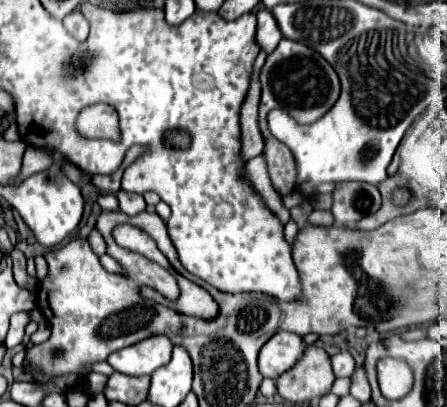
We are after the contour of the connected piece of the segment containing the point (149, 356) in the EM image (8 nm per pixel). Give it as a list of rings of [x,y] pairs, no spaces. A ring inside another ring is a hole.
[[[152,335],[142,339],[140,343],[134,343],[130,347],[124,347],[108,357],[108,363],[126,375],[150,375],[158,367],[166,365],[170,361],[172,353],[172,341],[164,335]]]

